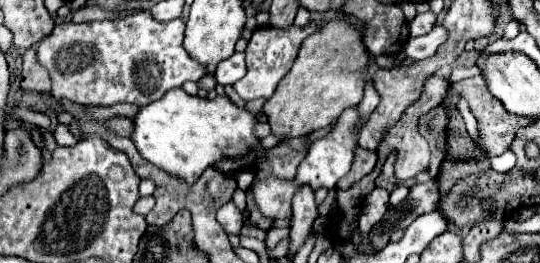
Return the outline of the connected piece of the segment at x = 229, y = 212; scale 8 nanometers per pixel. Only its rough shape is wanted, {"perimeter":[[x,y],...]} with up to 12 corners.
{"perimeter":[[233,201],[223,205],[217,221],[227,233],[239,235],[243,213]]}

